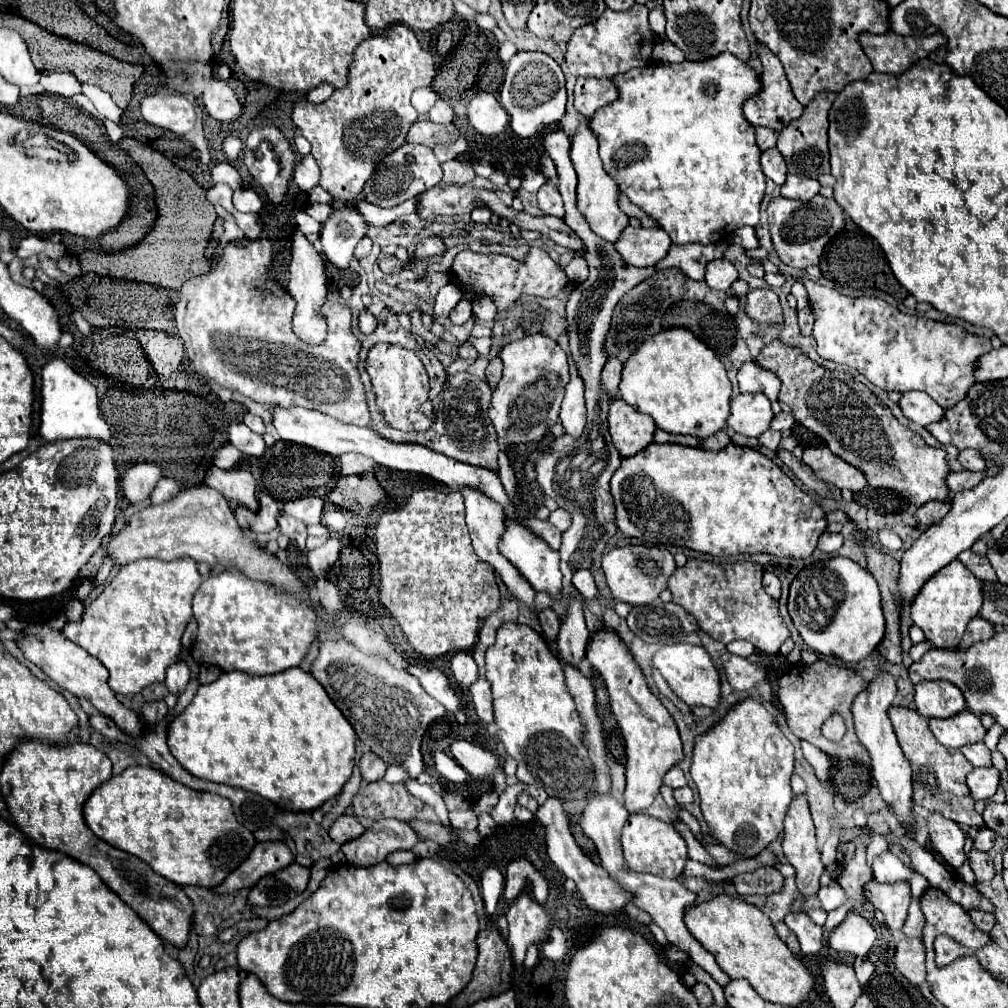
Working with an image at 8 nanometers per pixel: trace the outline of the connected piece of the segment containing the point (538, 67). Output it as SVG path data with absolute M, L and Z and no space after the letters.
M517 53L511 57L511 63L501 85L499 101L511 117L511 129L519 137L531 137L547 125L561 121L565 115L565 77L561 67L545 53Z

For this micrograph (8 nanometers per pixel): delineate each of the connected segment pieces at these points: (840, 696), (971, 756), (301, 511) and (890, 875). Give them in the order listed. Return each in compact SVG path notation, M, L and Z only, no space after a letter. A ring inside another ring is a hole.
M817 661L815 665L791 667L791 671L785 673L779 679L777 701L783 705L789 729L799 739L805 739L805 741L813 743L815 747L819 747L821 751L825 751L827 755L831 755L835 759L861 759L863 763L867 763L869 761L869 753L861 745L861 741L857 739L857 735L853 731L853 717L851 717L851 703L853 703L855 695L865 689L865 685L867 683L851 669L839 667L835 663L827 663L827 661ZM833 711L843 715L845 725L847 725L847 733L845 733L845 737L839 743L825 739L823 733L821 733L821 725L825 723L825 719Z
M985 743L979 745L967 745L961 749L961 753L971 761L975 767L989 767L991 765L991 751L985 747Z
M299 497L299 499L287 501L281 513L299 519L305 525L313 525L313 523L319 523L321 511L323 511L323 501L319 497Z
M891 851L879 855L873 861L873 879L877 883L897 883L897 881L903 881L903 883L909 885L911 895L915 899L921 897L925 893L925 889L929 887L927 879L919 877L919 873L915 873L913 869L903 865L901 859L897 855L893 855Z

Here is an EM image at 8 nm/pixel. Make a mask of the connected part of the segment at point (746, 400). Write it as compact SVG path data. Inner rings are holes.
M741 393L739 397L731 399L731 413L727 425L733 427L737 433L759 437L769 429L771 419L771 401L763 397L763 393Z

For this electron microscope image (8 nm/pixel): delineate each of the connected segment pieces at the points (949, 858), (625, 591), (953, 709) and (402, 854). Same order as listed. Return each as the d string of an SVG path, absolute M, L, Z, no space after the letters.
M933 811L931 817L927 819L927 829L929 829L929 839L935 847L935 851L951 867L959 869L961 863L965 861L965 853L963 853L965 833L961 831L961 827L951 819L943 819L943 815L939 811Z
M627 545L617 547L603 555L603 573L607 579L607 587L617 601L629 605L647 605L659 597L661 591L667 589L667 579L675 571L675 559L667 549L645 547L645 545Z
M923 681L915 685L915 705L925 719L949 719L965 711L963 693L947 681Z
M395 851L395 853L391 853L391 855L387 855L387 863L389 865L399 865L399 863L411 863L411 861L415 861L417 857L411 853L411 851Z

